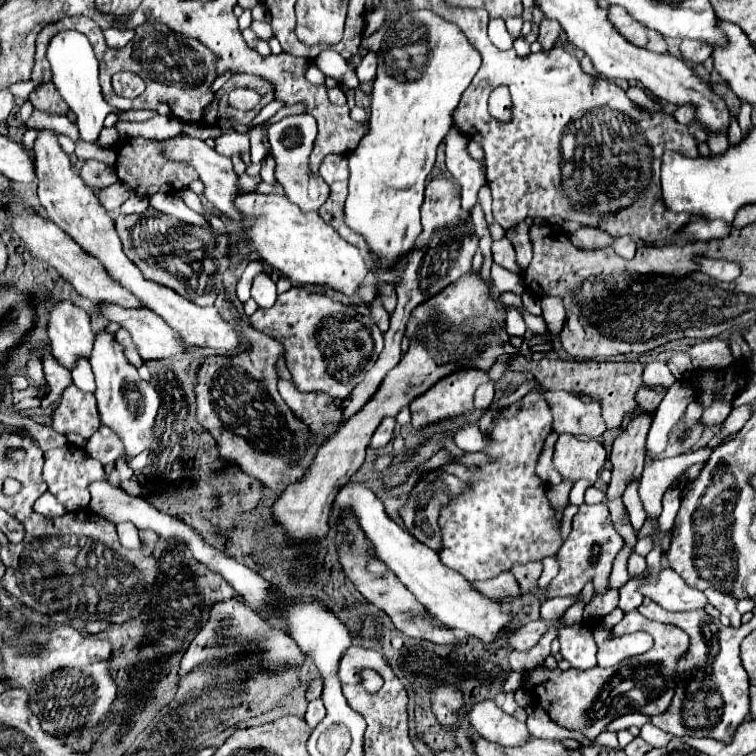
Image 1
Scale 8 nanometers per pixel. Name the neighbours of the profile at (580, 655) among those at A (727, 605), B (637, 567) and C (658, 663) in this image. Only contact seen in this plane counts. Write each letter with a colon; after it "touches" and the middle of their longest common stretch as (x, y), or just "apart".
A: apart
B: apart
C: touches (583, 669)

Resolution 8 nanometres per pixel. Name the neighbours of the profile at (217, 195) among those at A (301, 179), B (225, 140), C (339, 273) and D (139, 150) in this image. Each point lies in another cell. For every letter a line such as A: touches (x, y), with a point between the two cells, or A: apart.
A: apart
B: touches (220, 153)
C: touches (238, 209)
D: touches (177, 160)

